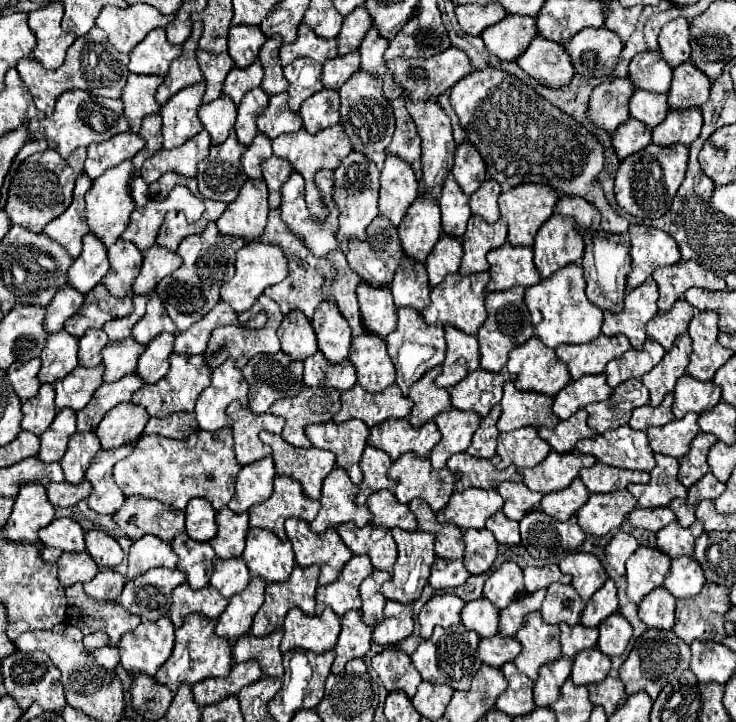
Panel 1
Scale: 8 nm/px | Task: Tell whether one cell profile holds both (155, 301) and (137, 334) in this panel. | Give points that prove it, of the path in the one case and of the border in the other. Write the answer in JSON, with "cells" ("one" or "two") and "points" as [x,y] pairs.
{"cells":"one","points":[[139,332]]}

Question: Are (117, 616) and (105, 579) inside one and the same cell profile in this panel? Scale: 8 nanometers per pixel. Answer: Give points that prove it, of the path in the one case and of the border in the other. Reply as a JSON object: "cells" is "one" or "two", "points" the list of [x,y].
{"cells":"two","points":[[84,583],[84,590],[86,591],[86,594],[90,596],[90,598],[102,602],[118,601]]}

